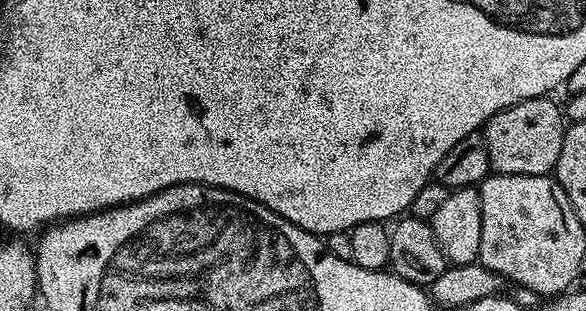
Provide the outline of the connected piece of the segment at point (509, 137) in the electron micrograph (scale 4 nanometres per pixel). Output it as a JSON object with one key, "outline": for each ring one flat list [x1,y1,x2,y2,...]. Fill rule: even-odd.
{"outline":[[554,98,526,99,512,107,506,107,492,119,487,120,481,134,491,162,492,172,501,175,551,175,557,165,557,157,561,157,561,141,565,130,565,115,554,103]]}

